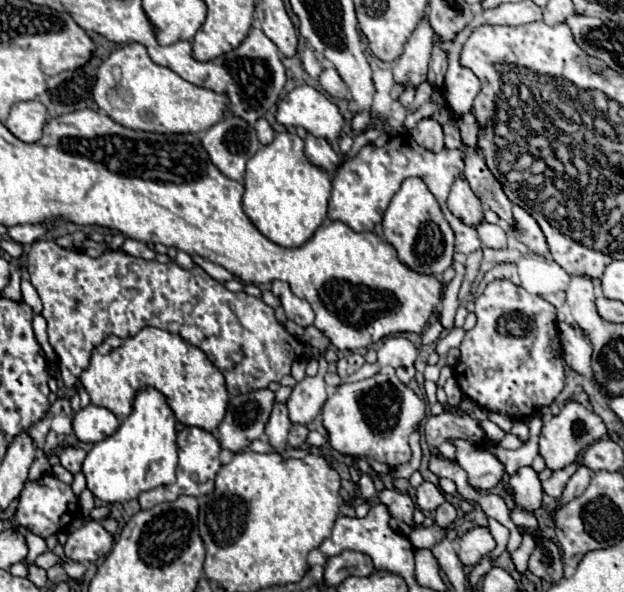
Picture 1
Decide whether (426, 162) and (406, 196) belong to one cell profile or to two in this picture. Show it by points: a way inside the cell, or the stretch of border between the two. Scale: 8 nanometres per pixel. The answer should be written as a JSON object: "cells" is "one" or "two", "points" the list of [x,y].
{"cells":"two","points":[[384,213],[406,178],[416,177],[423,180],[424,184],[428,186],[428,190],[436,197],[436,200]]}

